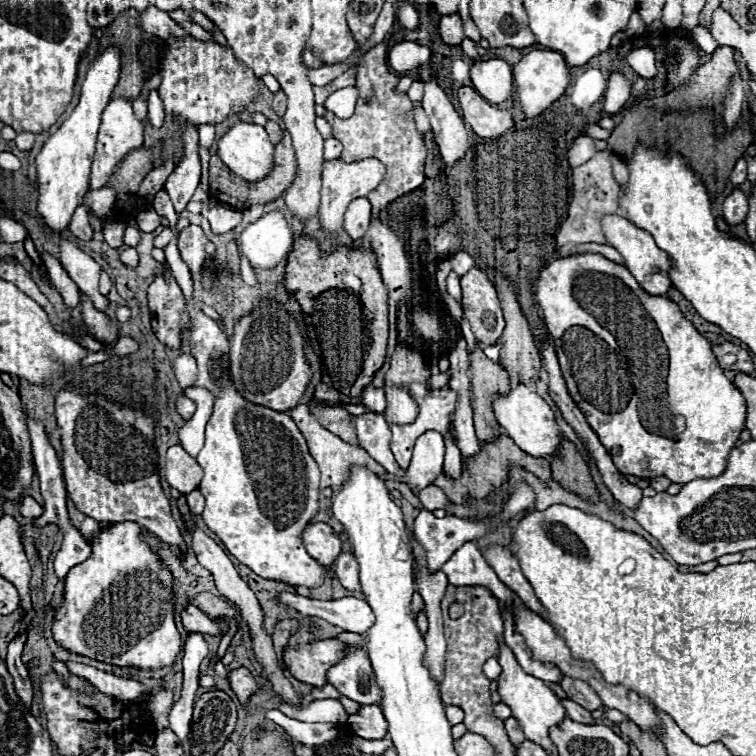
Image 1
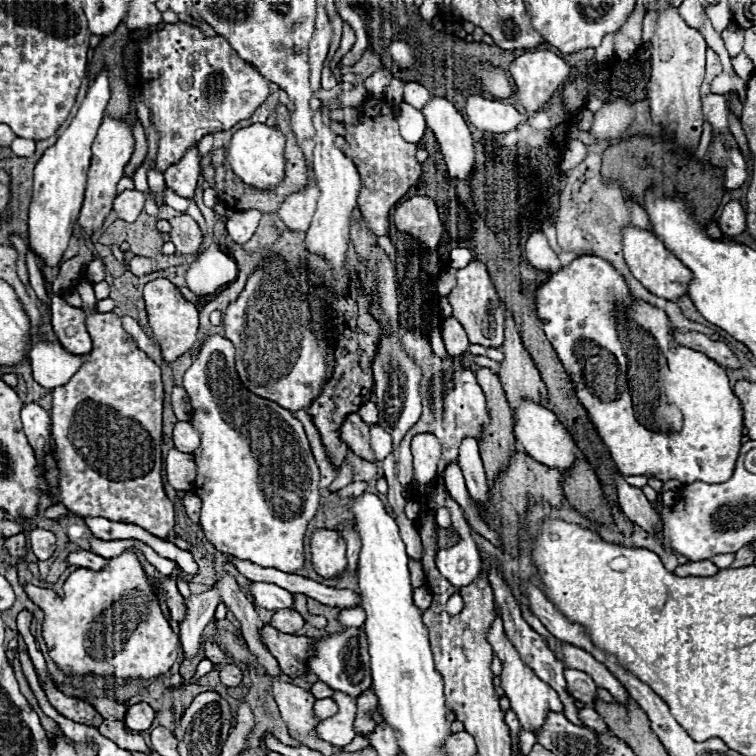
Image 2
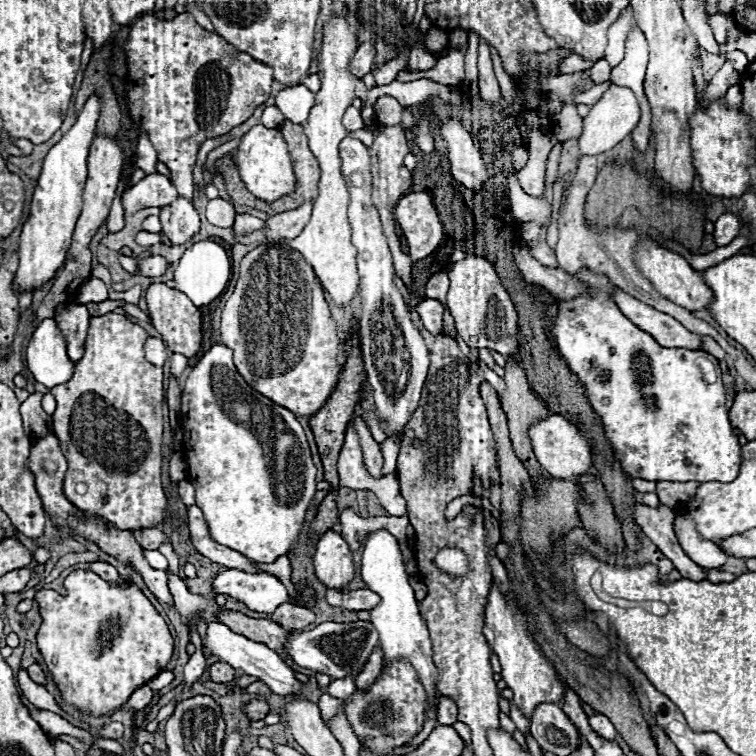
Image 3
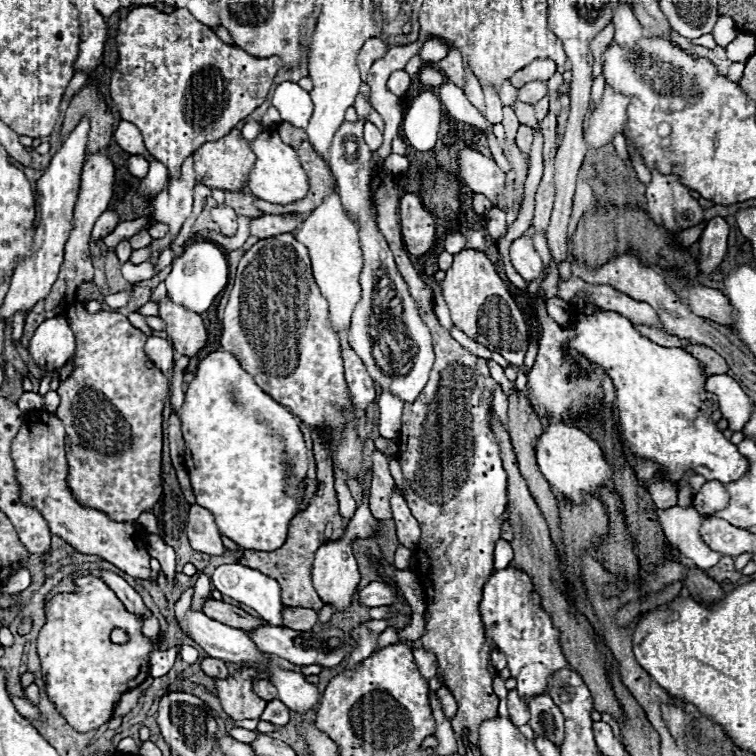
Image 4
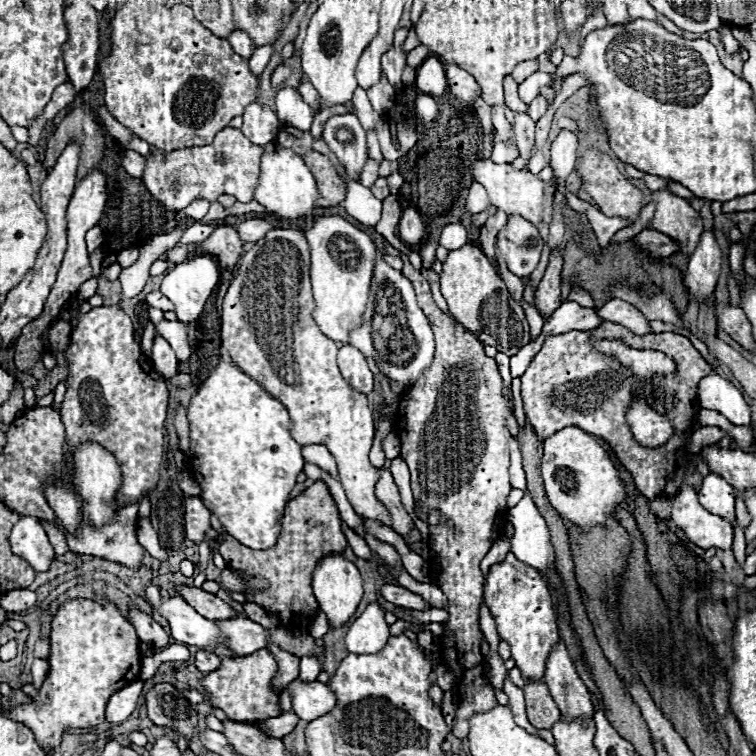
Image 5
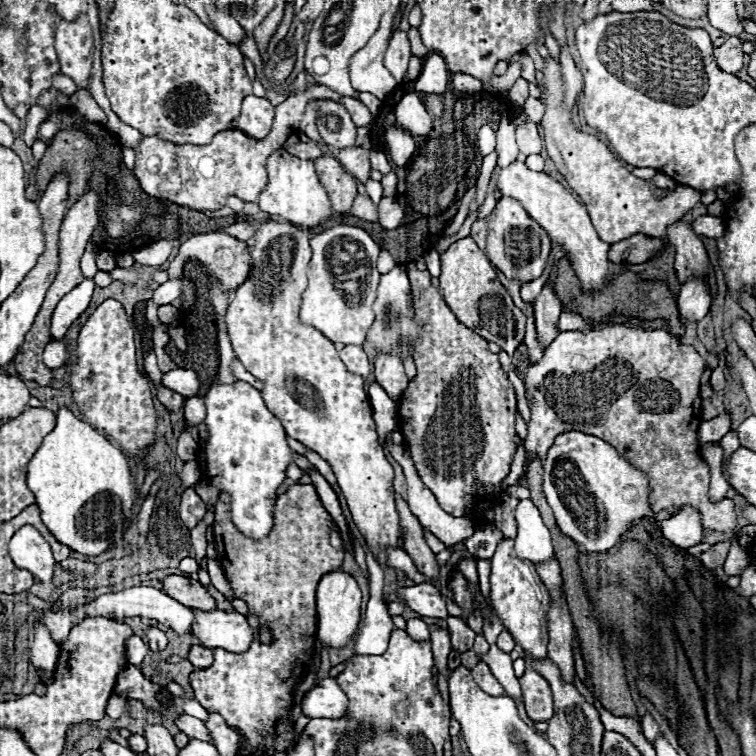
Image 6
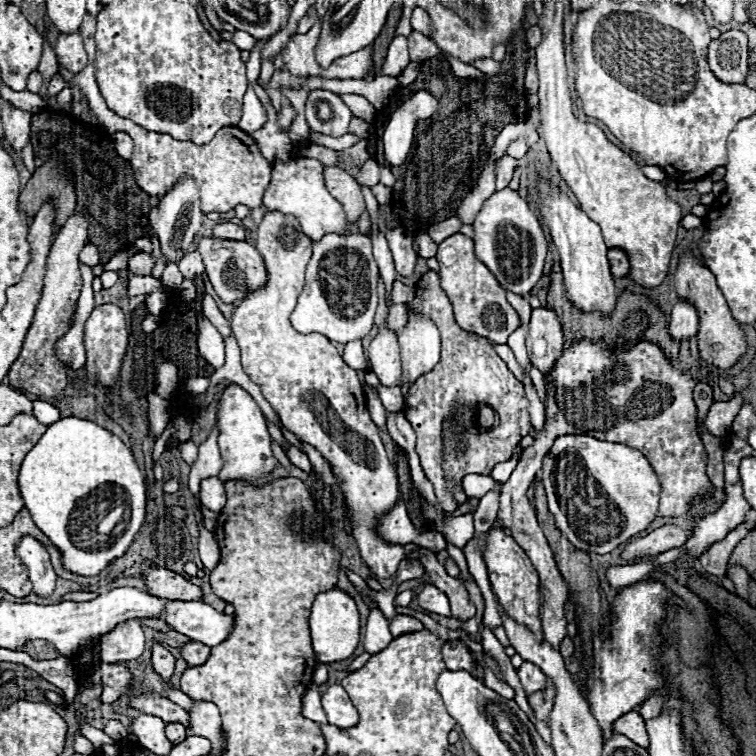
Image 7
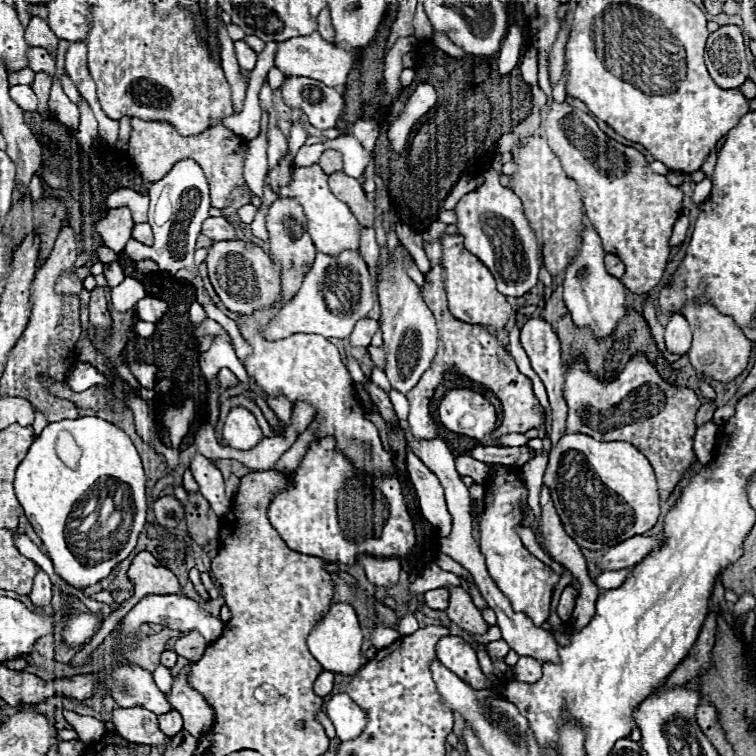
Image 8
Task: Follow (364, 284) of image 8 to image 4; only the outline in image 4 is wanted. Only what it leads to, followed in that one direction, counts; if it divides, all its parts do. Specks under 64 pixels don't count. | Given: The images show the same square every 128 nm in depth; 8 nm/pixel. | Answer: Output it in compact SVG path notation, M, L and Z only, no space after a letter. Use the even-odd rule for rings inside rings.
M332 190L324 202L310 212L302 226L294 232L294 238L302 242L312 258L312 272L316 284L330 304L330 320L336 332L344 330L350 324L354 306L360 300L360 272L362 272L362 248L358 242L358 230L354 222L346 216L346 210L340 204L340 196Z

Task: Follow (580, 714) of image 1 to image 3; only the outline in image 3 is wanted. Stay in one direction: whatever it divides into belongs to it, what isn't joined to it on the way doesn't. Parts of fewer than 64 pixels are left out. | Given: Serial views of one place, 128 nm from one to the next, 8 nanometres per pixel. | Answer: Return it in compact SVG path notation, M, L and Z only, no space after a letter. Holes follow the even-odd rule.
M594 714L594 716L588 718L588 722L590 722L592 730L598 732L602 738L616 738L616 730L614 730L612 722L610 722L606 716L602 716L602 714Z

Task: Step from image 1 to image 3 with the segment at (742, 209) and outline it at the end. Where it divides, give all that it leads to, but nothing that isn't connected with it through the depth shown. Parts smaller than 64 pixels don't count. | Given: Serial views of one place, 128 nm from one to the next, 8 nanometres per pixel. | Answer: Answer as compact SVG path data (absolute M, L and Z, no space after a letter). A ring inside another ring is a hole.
M732 212L722 214L714 222L714 242L716 242L716 246L730 244L738 236L740 226L742 226L742 222L740 222L740 218L736 214L732 214Z

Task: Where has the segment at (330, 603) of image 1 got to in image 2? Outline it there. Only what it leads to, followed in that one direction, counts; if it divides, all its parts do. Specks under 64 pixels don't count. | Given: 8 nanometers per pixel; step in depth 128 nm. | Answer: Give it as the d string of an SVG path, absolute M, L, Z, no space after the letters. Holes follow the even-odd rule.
M254 582L252 596L254 596L258 608L266 608L266 610L294 608L294 594L288 590L282 590L280 586L274 586L274 584ZM352 606L352 608L342 608L338 614L338 622L346 628L360 628L366 620L366 612L362 606Z

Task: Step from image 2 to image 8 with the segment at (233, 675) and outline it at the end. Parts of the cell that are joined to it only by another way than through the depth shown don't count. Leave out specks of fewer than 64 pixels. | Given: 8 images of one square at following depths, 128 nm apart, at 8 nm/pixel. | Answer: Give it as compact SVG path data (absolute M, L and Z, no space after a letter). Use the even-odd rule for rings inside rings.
M190 632L186 636L182 636L176 644L174 644L174 652L190 662L198 662L206 650L206 642L198 632Z

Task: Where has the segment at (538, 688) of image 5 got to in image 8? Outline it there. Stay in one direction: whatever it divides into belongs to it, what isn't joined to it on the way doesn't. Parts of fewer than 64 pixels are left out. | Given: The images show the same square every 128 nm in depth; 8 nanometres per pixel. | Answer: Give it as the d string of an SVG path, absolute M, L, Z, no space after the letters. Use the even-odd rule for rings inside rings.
M522 658L518 660L518 664L514 666L514 678L526 684L534 684L538 682L542 676L542 664L534 658Z

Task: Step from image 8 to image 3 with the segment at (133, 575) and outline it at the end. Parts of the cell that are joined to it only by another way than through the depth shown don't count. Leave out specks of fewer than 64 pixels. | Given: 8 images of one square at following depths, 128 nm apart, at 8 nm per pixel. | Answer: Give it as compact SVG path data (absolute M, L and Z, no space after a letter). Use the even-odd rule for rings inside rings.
M220 610L218 618L222 624L230 626L230 630L234 630L236 634L242 634L254 642L266 644L268 648L272 648L274 652L278 652L284 660L288 660L288 652L284 650L284 644L288 640L290 630L284 630L282 626L278 626L272 620L260 620L260 618L250 618L244 616L240 612L228 612L228 610Z

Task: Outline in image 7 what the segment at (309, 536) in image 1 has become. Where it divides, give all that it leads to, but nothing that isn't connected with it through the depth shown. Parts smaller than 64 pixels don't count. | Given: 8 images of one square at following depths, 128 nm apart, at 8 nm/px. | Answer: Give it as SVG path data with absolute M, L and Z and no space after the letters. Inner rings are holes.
M336 586L326 592L320 592L314 600L310 614L310 634L318 662L328 664L346 660L356 650L360 640L360 614L354 598Z

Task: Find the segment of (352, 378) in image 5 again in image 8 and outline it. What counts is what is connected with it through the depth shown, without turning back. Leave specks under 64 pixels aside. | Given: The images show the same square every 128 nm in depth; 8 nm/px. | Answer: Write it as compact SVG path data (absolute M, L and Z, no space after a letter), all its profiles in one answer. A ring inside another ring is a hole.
M370 318L358 320L350 336L350 346L370 346L370 338L374 336L376 328L378 328L376 320L370 320Z

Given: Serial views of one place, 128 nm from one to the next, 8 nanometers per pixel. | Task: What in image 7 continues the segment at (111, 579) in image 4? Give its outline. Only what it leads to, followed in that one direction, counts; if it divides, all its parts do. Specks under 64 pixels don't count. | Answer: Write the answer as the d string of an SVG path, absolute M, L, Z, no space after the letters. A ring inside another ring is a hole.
M154 642L154 646L152 646L152 664L154 664L154 670L162 676L162 680L172 678L174 662L176 662L176 658L160 642Z

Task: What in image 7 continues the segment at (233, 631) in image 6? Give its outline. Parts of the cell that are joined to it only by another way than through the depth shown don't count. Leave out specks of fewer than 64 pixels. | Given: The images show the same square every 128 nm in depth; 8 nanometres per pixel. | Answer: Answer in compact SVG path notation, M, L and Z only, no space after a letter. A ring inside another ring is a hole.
M168 602L164 616L176 632L206 646L222 644L234 630L234 616L214 610L204 602Z

